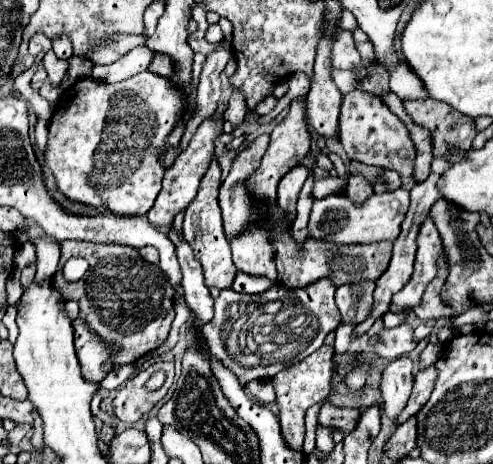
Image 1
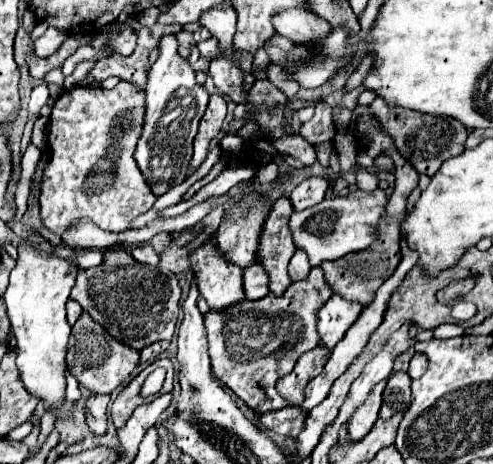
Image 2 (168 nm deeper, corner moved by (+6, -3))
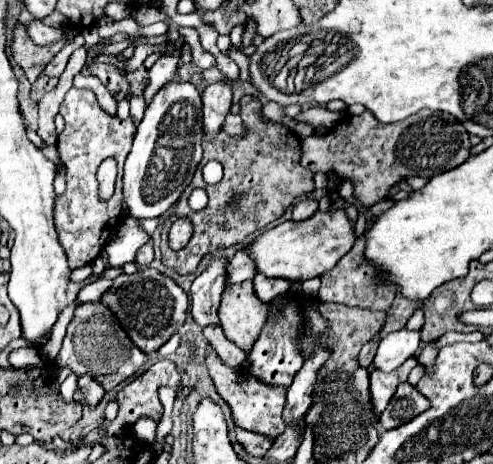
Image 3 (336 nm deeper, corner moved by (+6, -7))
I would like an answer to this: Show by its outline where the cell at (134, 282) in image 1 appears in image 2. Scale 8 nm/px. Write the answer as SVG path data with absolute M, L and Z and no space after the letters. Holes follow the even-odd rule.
M126 250L106 252L102 266L80 270L70 294L110 336L136 350L160 340L172 340L180 314L180 296L182 290L174 272L142 266Z

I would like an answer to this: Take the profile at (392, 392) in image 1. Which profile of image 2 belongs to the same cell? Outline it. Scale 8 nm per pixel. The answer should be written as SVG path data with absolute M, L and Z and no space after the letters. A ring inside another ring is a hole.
M394 372L386 384L384 390L384 400L380 408L380 418L390 418L396 412L402 412L410 406L412 402L412 392L410 392L412 378L406 372Z

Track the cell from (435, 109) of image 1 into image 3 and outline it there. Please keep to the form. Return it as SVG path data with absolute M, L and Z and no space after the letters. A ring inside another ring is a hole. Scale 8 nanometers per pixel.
M364 110L360 116L342 118L328 134L308 136L300 140L300 164L312 172L336 172L354 182L354 194L360 204L372 206L386 198L390 186L406 176L432 178L440 172L456 168L470 156L470 140L466 128L446 112L420 110L418 114L398 122L382 124Z

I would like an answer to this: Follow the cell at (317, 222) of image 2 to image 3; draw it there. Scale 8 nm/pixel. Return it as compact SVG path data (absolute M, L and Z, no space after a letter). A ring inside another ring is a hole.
M336 208L332 212L316 212L308 220L302 222L282 222L266 232L262 232L250 246L252 258L256 260L258 272L272 278L286 280L308 280L314 276L322 276L332 270L336 262L350 252L354 246L354 222L346 216L344 208Z

